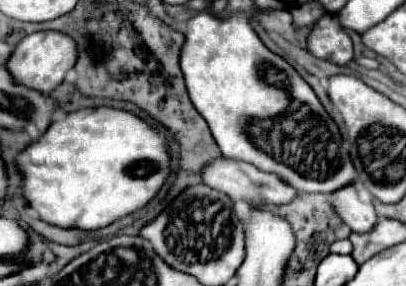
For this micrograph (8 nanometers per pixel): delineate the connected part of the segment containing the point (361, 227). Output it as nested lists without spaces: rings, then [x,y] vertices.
[[[350,183],[350,187],[342,187],[334,193],[330,193],[330,203],[332,203],[332,209],[336,211],[336,215],[352,231],[358,231],[358,233],[370,231],[378,221],[378,215],[374,213],[372,203],[362,203],[358,199],[358,191],[356,191],[354,183]]]

